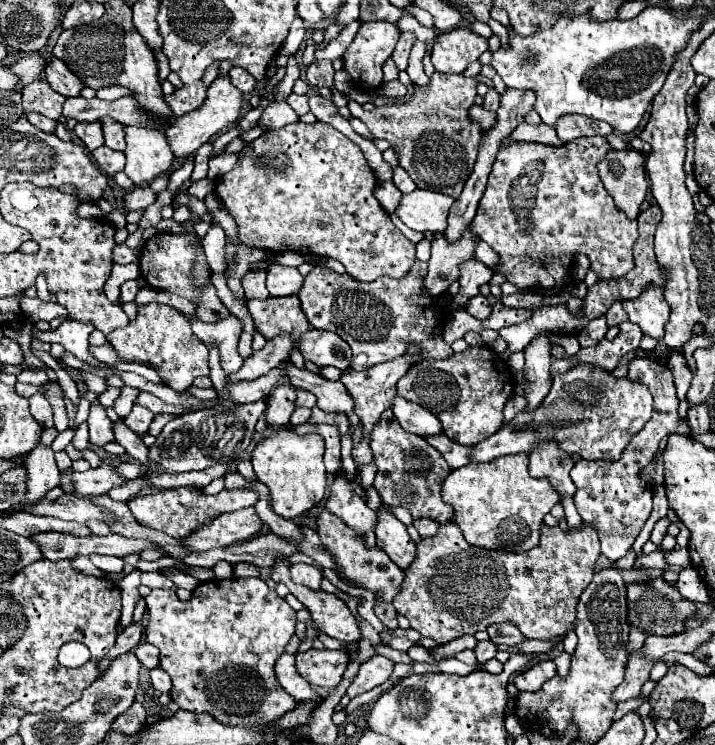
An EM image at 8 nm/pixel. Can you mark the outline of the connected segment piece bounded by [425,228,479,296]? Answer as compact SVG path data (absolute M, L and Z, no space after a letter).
M471 228L463 232L457 244L447 244L443 232L437 232L431 242L431 258L429 258L429 274L425 278L427 292L431 296L447 292L449 284L459 280L461 264L475 258L475 246L479 238L473 236Z

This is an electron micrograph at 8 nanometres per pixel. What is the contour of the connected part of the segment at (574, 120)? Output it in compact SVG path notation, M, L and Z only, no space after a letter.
M579 114L559 116L559 120L555 122L555 130L563 142L571 142L581 136L607 136L613 132L613 128L607 122L589 120L587 116Z

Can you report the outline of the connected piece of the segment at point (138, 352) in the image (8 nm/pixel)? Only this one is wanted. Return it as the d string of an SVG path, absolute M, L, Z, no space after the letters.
M145 304L139 306L137 310L137 318L133 322L127 324L127 328L119 328L115 332L111 332L111 336L107 336L109 344L115 348L117 356L123 362L137 362L137 364L145 364L145 366L153 366L161 378L161 382L169 388L173 388L175 392L183 392L193 384L193 378L197 376L209 376L209 350L205 344L199 344L199 338L191 332L191 322L177 312L171 306L163 306L163 304Z

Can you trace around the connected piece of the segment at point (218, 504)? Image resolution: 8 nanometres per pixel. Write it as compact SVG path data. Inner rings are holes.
M181 486L171 490L159 490L147 496L137 496L135 500L129 500L127 506L143 526L163 530L165 534L177 540L185 540L185 536L191 536L191 532L195 532L199 526L215 520L221 514L253 506L255 500L259 500L259 492L255 492L253 488L235 488L235 490L223 490L215 496L205 496L197 486Z

